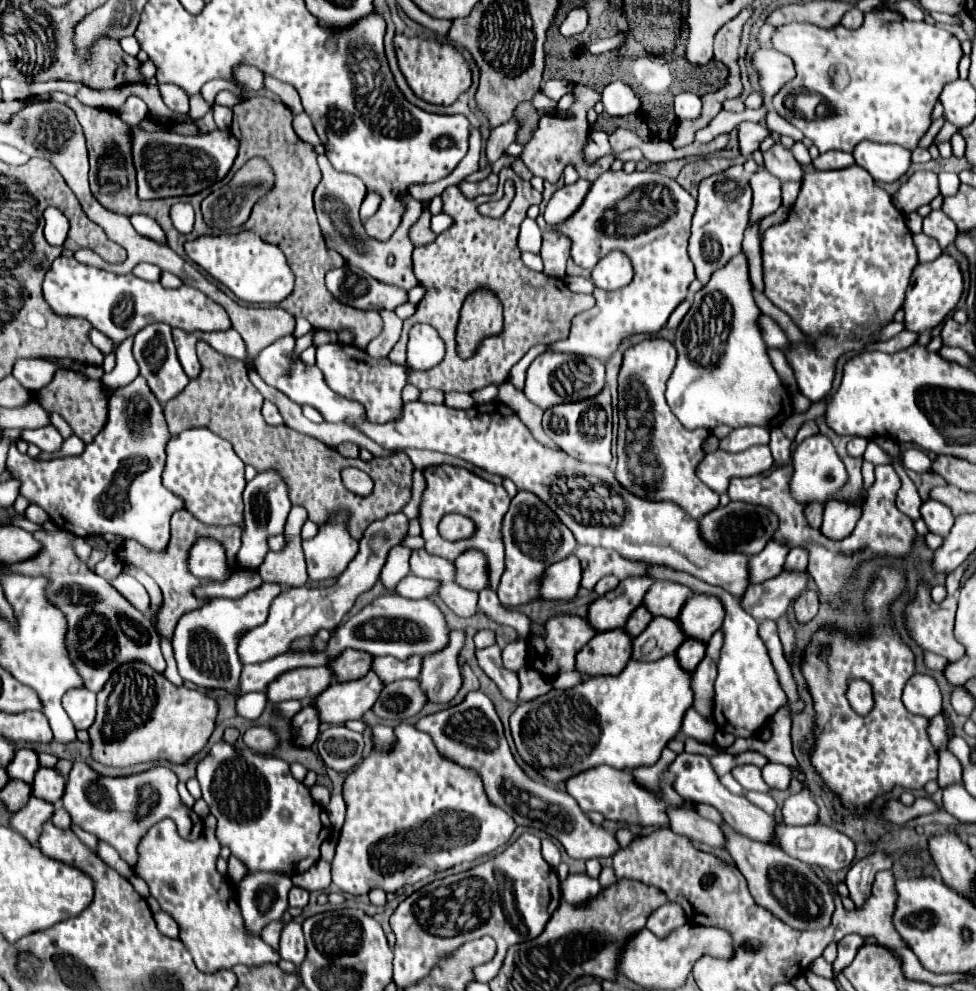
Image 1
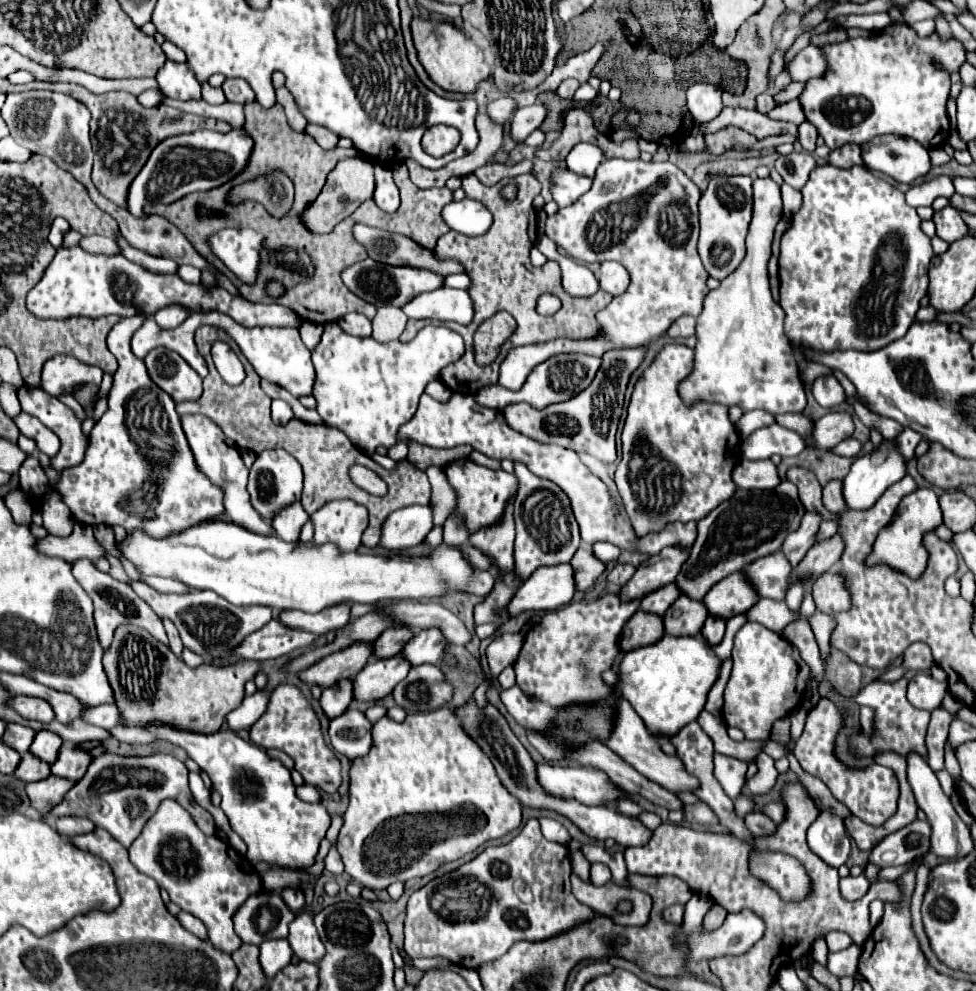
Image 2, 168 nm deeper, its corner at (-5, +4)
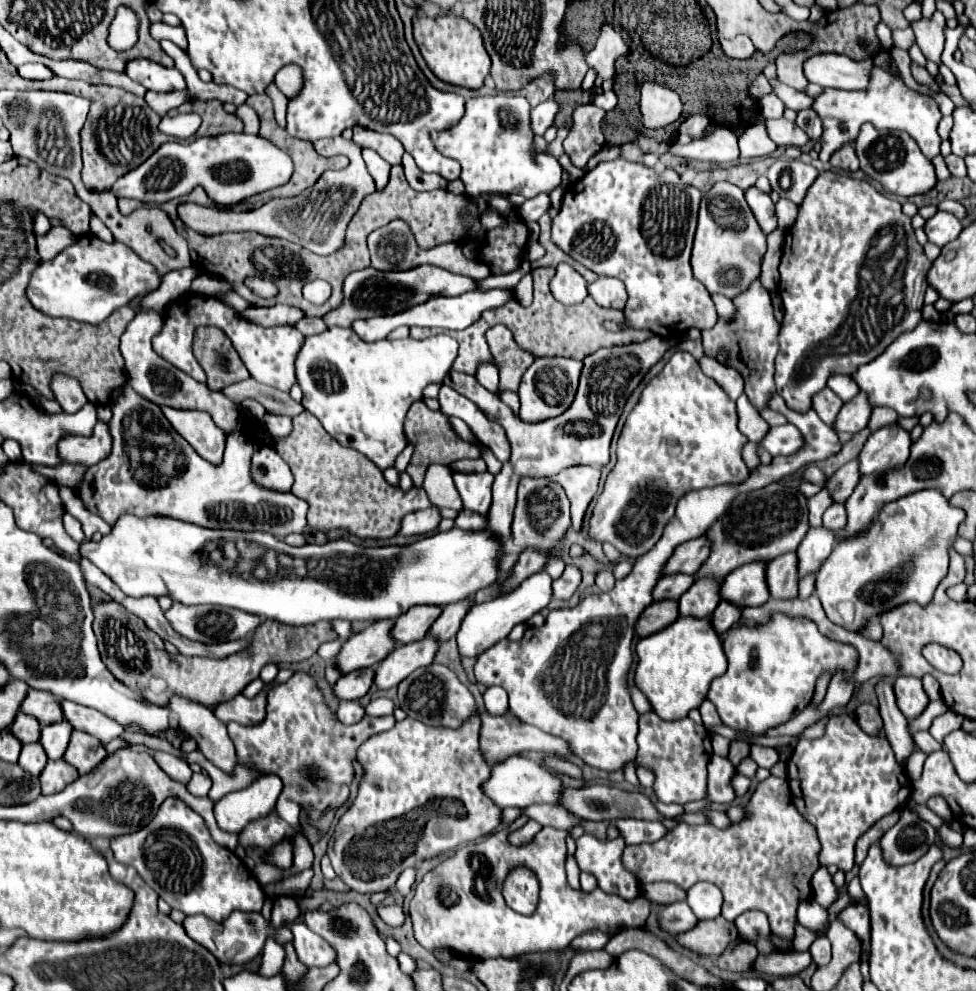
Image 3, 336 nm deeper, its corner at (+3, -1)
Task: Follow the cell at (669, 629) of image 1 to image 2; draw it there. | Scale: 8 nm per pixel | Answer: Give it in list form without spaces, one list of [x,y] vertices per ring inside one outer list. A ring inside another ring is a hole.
[[[679,596],[675,604],[665,612],[665,632],[675,636],[695,636],[701,632],[707,618],[707,608],[701,600],[691,600],[689,596]]]

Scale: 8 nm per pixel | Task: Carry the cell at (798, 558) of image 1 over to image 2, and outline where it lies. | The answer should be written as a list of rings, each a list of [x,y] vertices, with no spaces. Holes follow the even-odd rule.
[[[823,520],[821,528],[819,528],[819,536],[817,536],[817,540],[831,538],[831,536],[833,536],[837,530],[839,530],[839,526],[837,526],[837,520]]]

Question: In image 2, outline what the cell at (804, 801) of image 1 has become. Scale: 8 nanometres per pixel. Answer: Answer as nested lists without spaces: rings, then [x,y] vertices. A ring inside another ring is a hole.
[[[769,802],[761,810],[765,816],[769,816],[773,822],[781,822],[785,818],[785,808],[781,802]]]

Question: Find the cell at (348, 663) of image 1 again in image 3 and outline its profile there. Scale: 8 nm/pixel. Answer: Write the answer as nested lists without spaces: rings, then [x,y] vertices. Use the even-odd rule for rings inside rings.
[[[417,605],[409,613],[403,613],[403,617],[395,619],[395,625],[391,629],[391,639],[397,645],[407,645],[423,639],[427,635],[427,629],[439,617],[441,607],[433,605]]]

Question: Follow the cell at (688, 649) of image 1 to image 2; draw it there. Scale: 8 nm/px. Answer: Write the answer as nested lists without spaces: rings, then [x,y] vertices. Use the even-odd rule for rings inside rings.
[[[709,616],[705,620],[701,634],[711,646],[717,646],[723,640],[723,634],[725,634],[725,620],[715,620],[715,616]]]

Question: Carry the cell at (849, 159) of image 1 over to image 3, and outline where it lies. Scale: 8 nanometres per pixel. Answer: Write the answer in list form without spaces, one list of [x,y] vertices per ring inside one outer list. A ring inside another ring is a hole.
[[[843,145],[841,149],[837,149],[831,159],[829,159],[831,167],[835,169],[843,169],[843,171],[857,171],[859,169],[859,161],[855,155],[853,145]]]

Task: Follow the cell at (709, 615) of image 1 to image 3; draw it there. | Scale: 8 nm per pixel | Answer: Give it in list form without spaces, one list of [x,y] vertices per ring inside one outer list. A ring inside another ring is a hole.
[[[765,561],[751,563],[729,573],[721,583],[719,597],[723,601],[733,603],[735,607],[763,605],[769,599],[767,583],[763,577],[763,565]]]

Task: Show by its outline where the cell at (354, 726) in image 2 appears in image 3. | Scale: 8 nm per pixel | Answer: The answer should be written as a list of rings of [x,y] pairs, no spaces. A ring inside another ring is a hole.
[[[345,701],[337,709],[337,719],[343,725],[355,725],[365,717],[365,709],[357,701]]]

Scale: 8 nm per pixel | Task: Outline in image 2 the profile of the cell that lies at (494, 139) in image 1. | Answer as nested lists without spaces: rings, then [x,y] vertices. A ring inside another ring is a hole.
[[[533,104],[533,106],[519,108],[511,122],[511,136],[517,142],[523,142],[531,132],[539,128],[539,124],[543,124],[545,116],[547,116],[545,104]]]

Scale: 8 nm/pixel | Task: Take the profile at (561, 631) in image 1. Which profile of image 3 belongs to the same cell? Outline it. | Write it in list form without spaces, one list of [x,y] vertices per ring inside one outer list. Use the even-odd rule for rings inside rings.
[[[775,393],[775,397],[771,397],[771,409],[783,413],[789,423],[793,423],[801,435],[805,445],[787,457],[773,457],[771,465],[759,465],[749,477],[747,481],[743,481],[743,485],[721,485],[715,489],[703,489],[703,491],[695,491],[695,493],[687,493],[687,497],[683,497],[677,505],[675,517],[673,521],[669,521],[663,537],[653,545],[651,551],[647,551],[643,557],[639,557],[633,565],[633,571],[621,579],[615,581],[615,587],[609,593],[595,593],[585,597],[577,607],[573,609],[557,609],[551,611],[545,619],[545,623],[541,627],[529,627],[525,631],[525,635],[519,641],[499,641],[499,645],[493,645],[491,649],[487,649],[485,653],[479,655],[477,663],[475,663],[475,679],[483,685],[501,685],[507,693],[509,693],[509,711],[519,717],[521,721],[535,725],[547,733],[555,733],[559,737],[563,737],[571,749],[575,749],[575,755],[597,769],[603,771],[623,771],[627,763],[637,765],[637,719],[639,713],[635,711],[631,697],[627,693],[627,675],[629,675],[629,667],[633,663],[633,627],[635,621],[639,619],[639,615],[645,611],[647,605],[653,603],[651,599],[651,589],[655,587],[655,583],[659,581],[659,571],[663,569],[663,563],[667,561],[667,557],[671,557],[673,549],[679,543],[685,543],[689,539],[701,537],[703,529],[707,529],[707,525],[711,525],[711,521],[715,521],[715,517],[723,515],[727,509],[727,503],[733,501],[733,497],[741,491],[751,491],[751,489],[761,489],[767,483],[779,481],[785,475],[793,475],[797,469],[805,467],[807,463],[813,461],[821,461],[827,457],[833,457],[841,451],[841,441],[837,437],[837,433],[825,425],[817,413],[813,409],[799,413],[793,411],[785,405],[785,401]]]

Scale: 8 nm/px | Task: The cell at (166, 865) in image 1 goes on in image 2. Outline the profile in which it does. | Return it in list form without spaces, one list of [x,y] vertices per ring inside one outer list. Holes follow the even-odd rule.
[[[167,798],[161,802],[157,814],[129,846],[129,860],[139,872],[151,876],[161,888],[165,888],[171,902],[205,922],[209,942],[215,948],[231,954],[241,946],[239,936],[233,932],[231,918],[247,896],[253,896],[263,888],[261,876],[253,864],[247,864],[247,858],[237,854],[227,842],[217,836],[205,836],[177,800]]]

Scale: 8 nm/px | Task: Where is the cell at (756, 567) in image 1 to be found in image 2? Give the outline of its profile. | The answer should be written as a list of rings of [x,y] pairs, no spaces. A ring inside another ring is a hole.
[[[807,512],[801,526],[799,526],[799,530],[791,532],[785,538],[785,544],[783,544],[781,550],[785,552],[785,556],[787,556],[787,560],[791,562],[793,568],[799,564],[799,560],[803,560],[807,550],[815,544],[821,520],[823,520],[823,516],[819,512]]]

